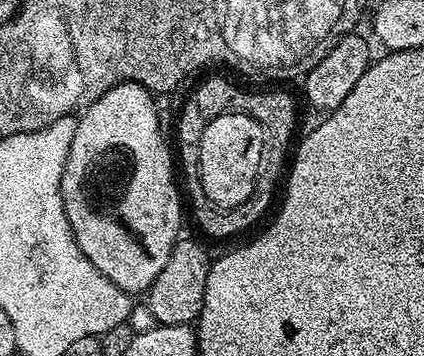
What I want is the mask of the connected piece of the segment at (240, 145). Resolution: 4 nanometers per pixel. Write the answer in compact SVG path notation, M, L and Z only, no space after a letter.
M230 112L208 119L205 130L201 134L199 176L201 186L204 187L204 193L211 205L215 205L216 208L241 206L241 202L245 202L245 198L253 194L261 165L263 165L263 131L256 120L240 112Z

